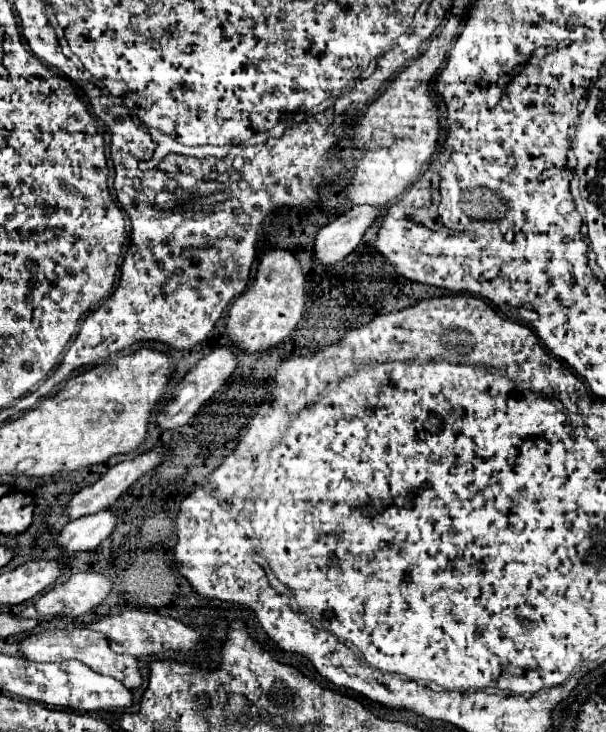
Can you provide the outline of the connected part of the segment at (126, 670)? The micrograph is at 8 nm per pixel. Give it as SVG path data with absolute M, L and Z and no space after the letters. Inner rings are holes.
M64 629L64 631L44 631L38 635L28 635L18 643L18 651L30 661L44 661L44 663L60 663L76 659L90 667L100 675L110 675L122 681L128 689L138 689L144 681L142 671L138 667L138 659L132 655L118 655L110 649L110 639L104 633L96 633L92 629Z

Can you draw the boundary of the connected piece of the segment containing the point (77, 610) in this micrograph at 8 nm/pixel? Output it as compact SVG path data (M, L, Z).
M96 571L76 573L66 583L56 585L42 597L36 597L28 607L24 607L18 617L20 619L36 619L40 617L80 617L98 603L102 603L112 591L112 581Z

